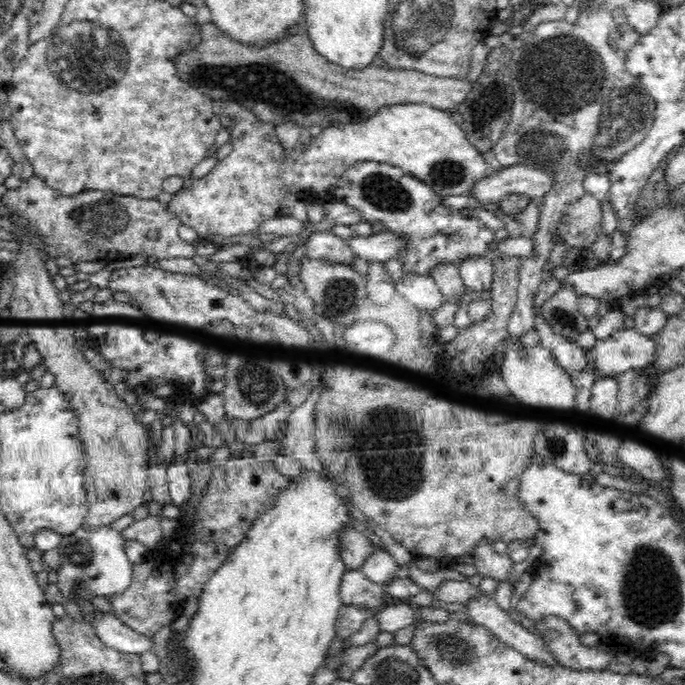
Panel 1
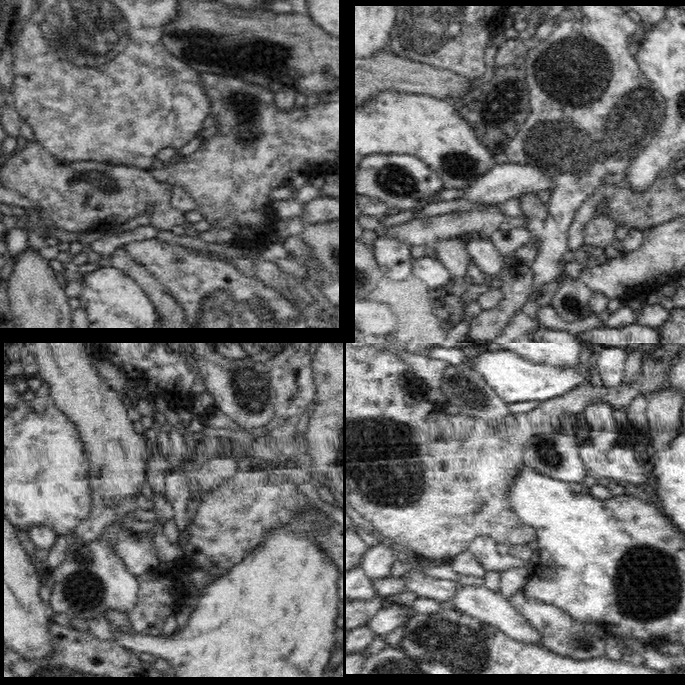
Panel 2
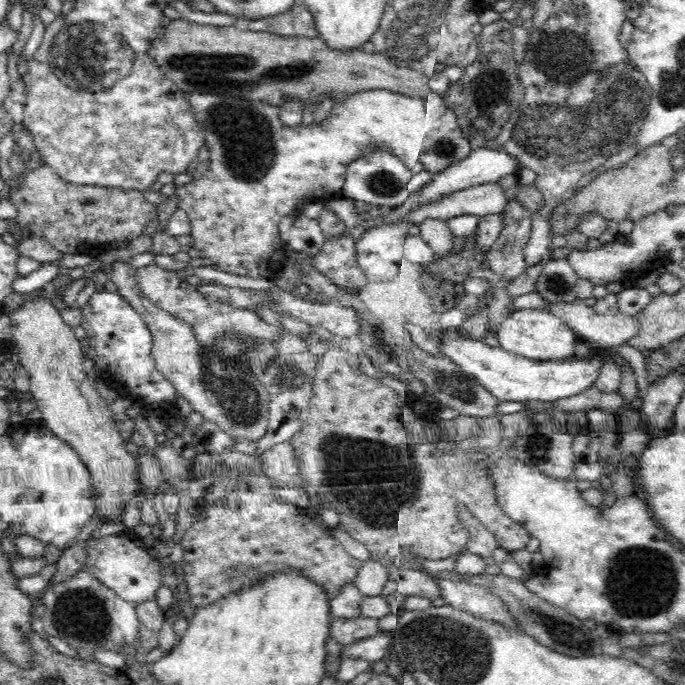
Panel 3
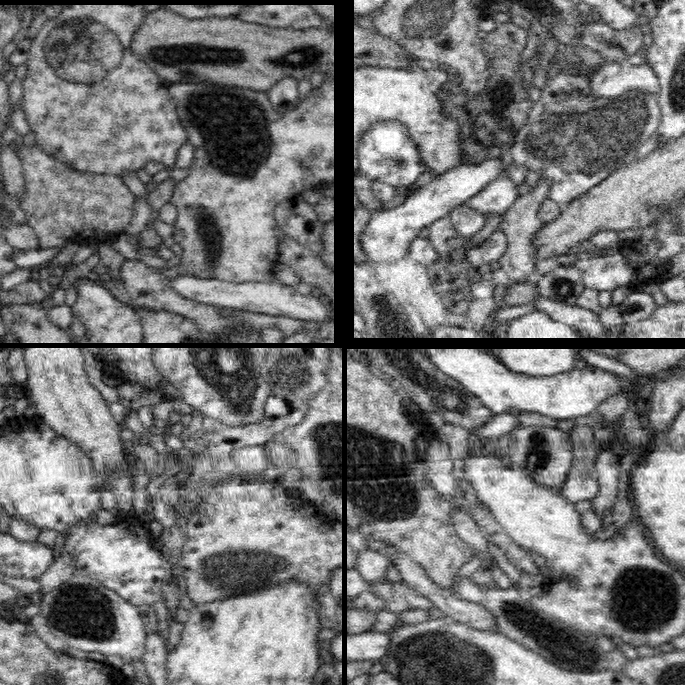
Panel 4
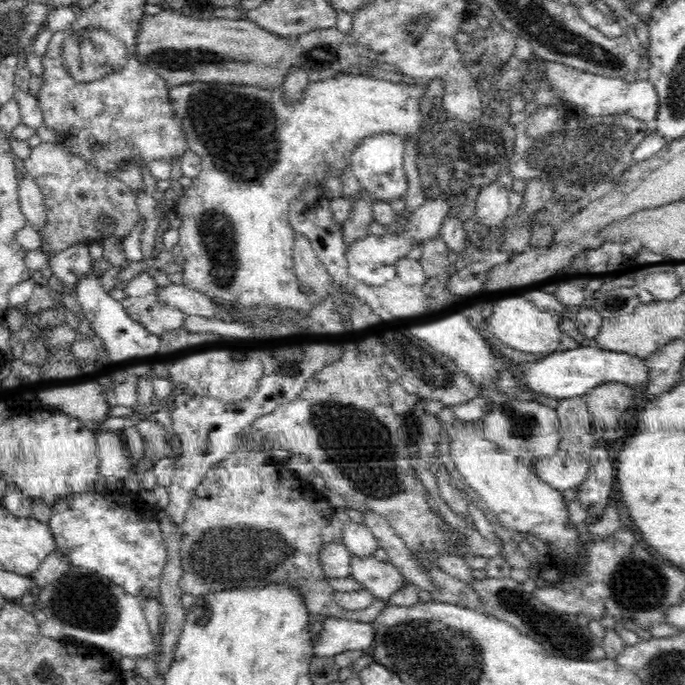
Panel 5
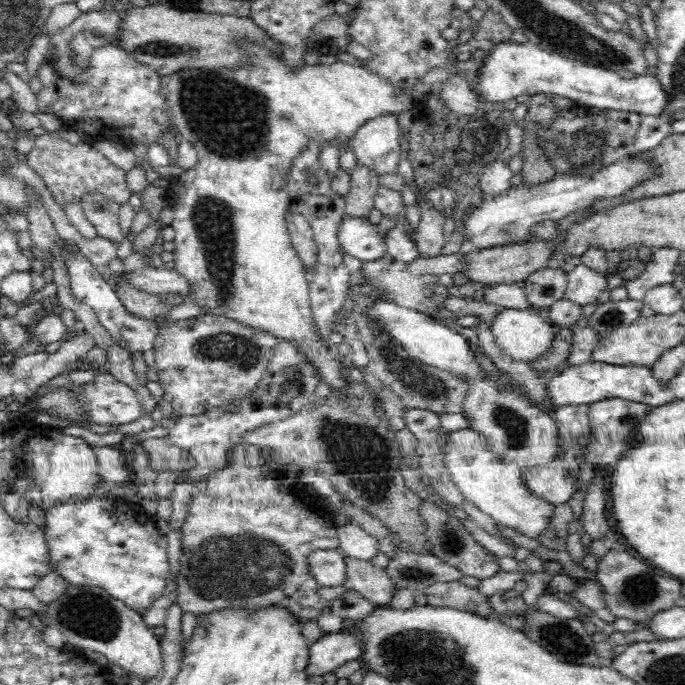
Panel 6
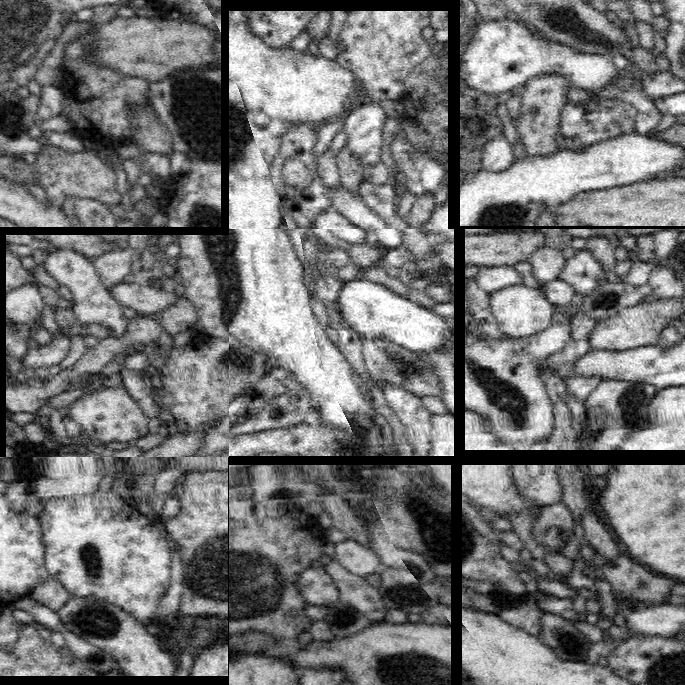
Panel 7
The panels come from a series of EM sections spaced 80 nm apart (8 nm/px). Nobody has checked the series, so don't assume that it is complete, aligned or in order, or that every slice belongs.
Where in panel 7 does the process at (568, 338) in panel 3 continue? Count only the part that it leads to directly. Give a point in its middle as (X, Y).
(520, 311)

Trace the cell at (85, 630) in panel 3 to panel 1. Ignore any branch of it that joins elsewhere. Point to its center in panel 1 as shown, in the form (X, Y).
(94, 566)

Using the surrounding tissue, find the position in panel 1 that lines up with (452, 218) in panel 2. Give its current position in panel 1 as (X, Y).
(438, 227)

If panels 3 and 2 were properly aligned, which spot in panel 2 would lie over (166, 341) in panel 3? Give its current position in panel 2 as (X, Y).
(163, 315)

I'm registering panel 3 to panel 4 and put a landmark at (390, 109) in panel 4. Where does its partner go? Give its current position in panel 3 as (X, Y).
(378, 125)

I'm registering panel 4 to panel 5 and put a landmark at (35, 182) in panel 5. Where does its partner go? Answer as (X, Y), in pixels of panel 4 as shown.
(24, 176)

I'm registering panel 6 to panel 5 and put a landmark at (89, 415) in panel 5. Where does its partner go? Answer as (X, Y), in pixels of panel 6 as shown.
(93, 432)

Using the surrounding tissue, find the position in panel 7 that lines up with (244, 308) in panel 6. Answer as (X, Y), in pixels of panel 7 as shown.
(246, 318)

